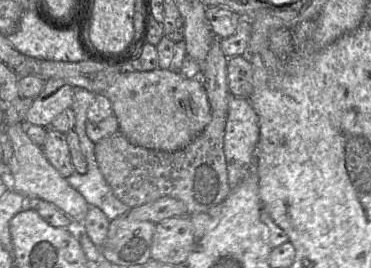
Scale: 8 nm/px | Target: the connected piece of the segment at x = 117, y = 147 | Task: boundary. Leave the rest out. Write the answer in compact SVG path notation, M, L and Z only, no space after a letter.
M212 111L212 119L204 130L184 149L176 152L147 149L134 145L121 132L116 132L95 143L96 161L115 196L130 208L147 204L162 197L171 197L185 204L187 216L204 212L222 203L230 193L224 154L226 123L227 113L223 111Z

